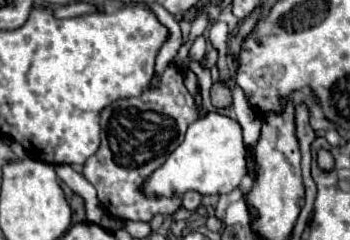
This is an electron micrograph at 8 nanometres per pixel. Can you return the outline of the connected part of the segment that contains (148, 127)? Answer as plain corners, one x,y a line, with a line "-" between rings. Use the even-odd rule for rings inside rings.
171,63
161,75
157,89
147,89
141,97
113,101
101,111
101,147
87,159
83,175
97,189
107,211
127,221
151,221
153,215
173,215
181,207
181,197
147,197
141,189
145,179
165,163
167,155
175,151
185,139
187,125
201,117
201,107
183,83
181,71

